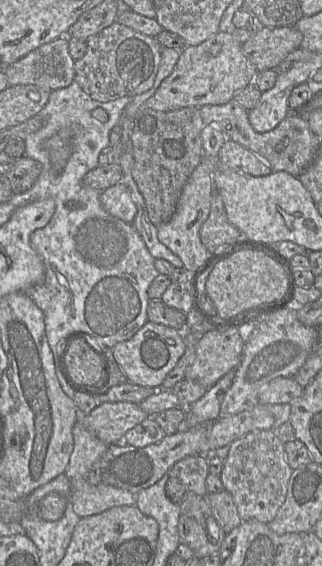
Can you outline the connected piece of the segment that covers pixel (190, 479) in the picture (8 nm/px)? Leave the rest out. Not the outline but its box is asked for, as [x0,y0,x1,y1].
[168,455,208,496]

